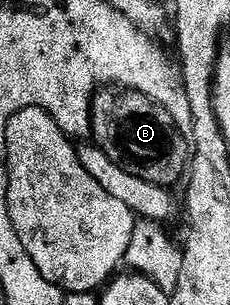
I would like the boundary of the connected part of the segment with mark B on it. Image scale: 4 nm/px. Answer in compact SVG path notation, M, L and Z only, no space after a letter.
M124 86L104 87L93 98L89 125L92 141L111 156L123 172L131 172L131 176L139 176L139 180L166 188L176 187L176 182L186 177L191 161L187 138L177 130L168 105L158 99L143 96L143 92L127 90Z

